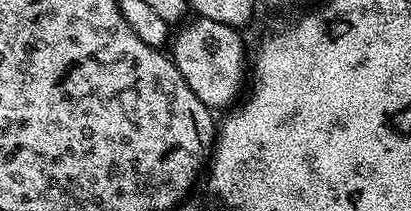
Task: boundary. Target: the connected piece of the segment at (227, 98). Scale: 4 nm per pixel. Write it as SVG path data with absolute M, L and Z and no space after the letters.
M196 16L181 23L171 37L170 55L174 66L178 66L178 74L186 78L186 86L190 86L194 94L198 94L207 108L219 110L235 105L241 95L240 87L243 84L245 87L246 60L244 64L244 40L240 34L228 24L214 22L205 16Z

